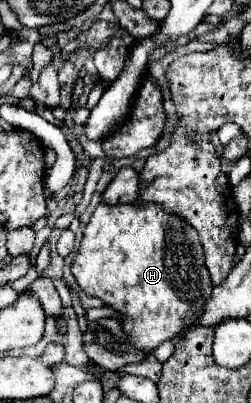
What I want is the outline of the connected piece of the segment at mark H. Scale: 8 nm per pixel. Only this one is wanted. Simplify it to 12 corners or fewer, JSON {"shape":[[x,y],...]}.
{"shape":[[100,203],[72,273],[144,353],[212,293],[196,229]]}

